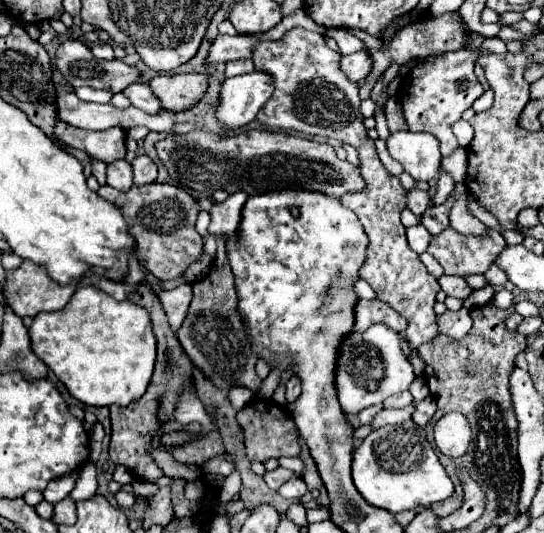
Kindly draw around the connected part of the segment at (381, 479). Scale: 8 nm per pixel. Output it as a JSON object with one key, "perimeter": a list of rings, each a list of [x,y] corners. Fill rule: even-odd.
{"perimeter":[[[413,421],[381,427],[363,439],[361,447],[353,451],[353,483],[369,505],[391,513],[415,509],[419,505],[429,507],[435,501],[451,497],[455,491],[455,485],[439,463],[425,431]]]}

